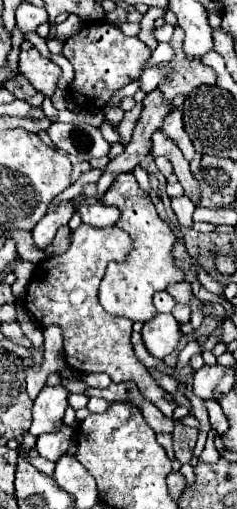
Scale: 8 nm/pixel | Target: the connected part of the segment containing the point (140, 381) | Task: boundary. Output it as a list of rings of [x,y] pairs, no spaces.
[[[81,225],[73,231],[73,241],[63,255],[49,257],[37,263],[33,277],[27,285],[25,307],[43,327],[59,325],[63,329],[63,349],[67,363],[83,373],[107,373],[113,383],[133,381],[141,395],[149,399],[165,417],[173,415],[175,405],[163,399],[163,391],[149,375],[147,367],[135,357],[131,347],[131,321],[109,315],[97,299],[97,289],[109,261],[125,259],[131,253],[133,239],[119,227],[95,229]]]

